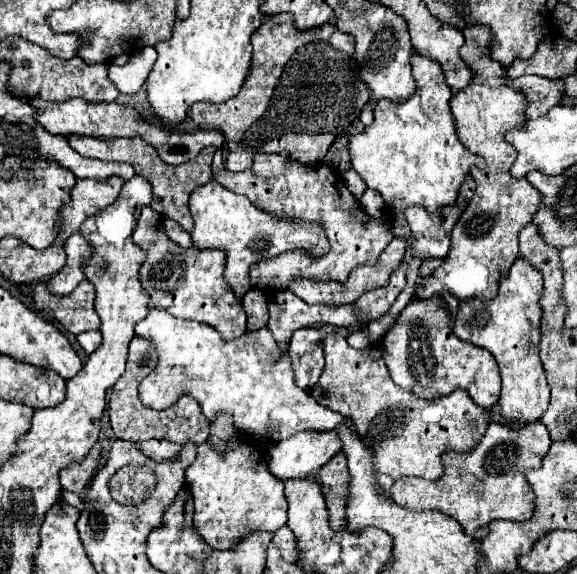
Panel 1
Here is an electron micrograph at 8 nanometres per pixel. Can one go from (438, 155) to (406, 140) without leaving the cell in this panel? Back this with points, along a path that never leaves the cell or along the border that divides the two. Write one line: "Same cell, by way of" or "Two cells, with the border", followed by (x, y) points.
Same cell, by way of (442, 151)

